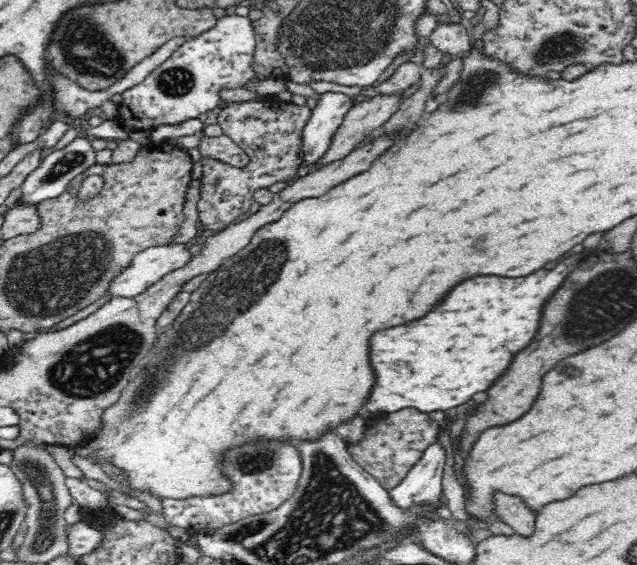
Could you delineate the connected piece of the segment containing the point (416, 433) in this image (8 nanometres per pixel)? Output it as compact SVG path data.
M415 408L382 414L366 420L366 436L359 442L348 445L348 451L366 473L378 480L383 488L390 490L421 460L425 448L439 440L440 426L441 423Z

